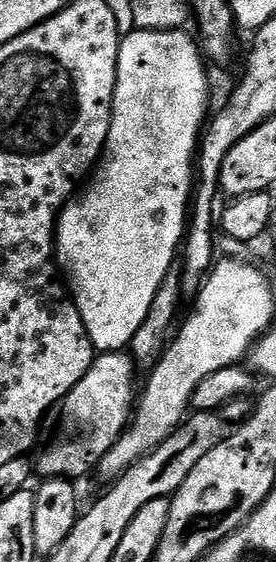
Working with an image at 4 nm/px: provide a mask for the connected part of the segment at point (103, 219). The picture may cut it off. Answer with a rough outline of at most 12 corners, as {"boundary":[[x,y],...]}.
{"boundary":[[182,30],[122,35],[107,145],[55,257],[130,347],[189,222],[211,86]]}

